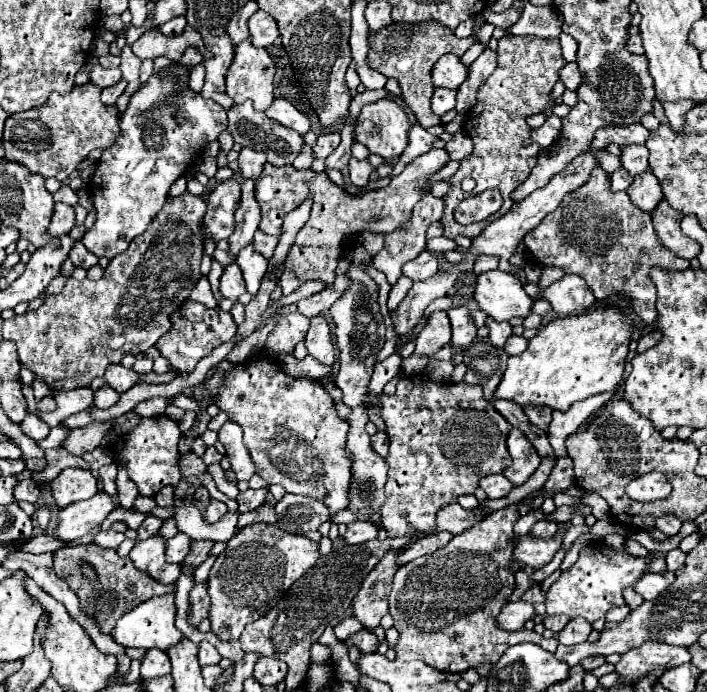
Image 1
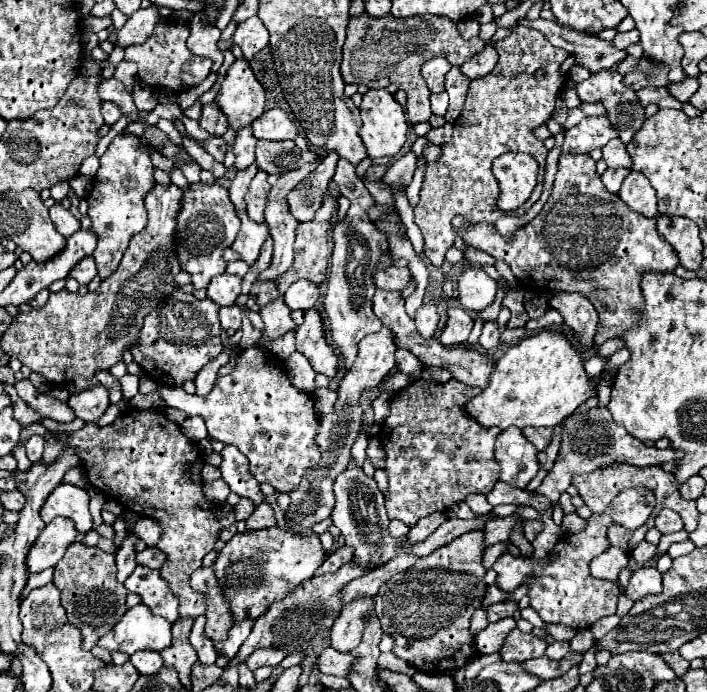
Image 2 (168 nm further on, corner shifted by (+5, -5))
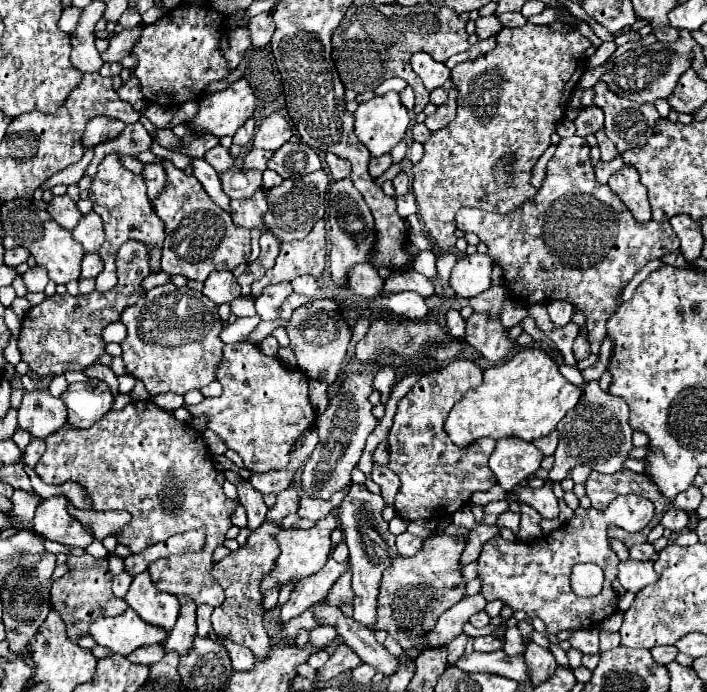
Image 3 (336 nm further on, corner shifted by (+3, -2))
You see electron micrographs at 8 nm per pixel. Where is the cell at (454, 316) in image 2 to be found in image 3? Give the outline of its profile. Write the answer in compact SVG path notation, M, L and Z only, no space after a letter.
M450 309L446 313L446 327L448 327L448 333L456 339L462 339L464 337L464 331L466 331L466 321L462 319L460 311L454 311Z

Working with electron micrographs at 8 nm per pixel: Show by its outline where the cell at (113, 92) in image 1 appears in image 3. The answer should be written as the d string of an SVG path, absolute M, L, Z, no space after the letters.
M96 117L88 123L88 127L84 131L84 147L92 147L92 145L98 145L102 141L114 139L122 133L124 127L126 127L126 123L122 123L120 119Z

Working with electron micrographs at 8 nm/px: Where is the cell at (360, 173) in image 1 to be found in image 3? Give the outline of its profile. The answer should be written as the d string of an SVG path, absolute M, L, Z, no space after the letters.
M326 155L326 163L328 163L328 169L332 173L334 179L344 179L344 177L350 177L350 163L336 157L336 155Z

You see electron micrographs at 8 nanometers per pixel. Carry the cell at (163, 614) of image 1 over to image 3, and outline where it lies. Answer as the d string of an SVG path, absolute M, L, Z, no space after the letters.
M130 607L118 617L104 617L92 623L90 635L98 645L120 655L130 655L134 649L144 645L164 643L168 637L164 629L142 621L140 615Z

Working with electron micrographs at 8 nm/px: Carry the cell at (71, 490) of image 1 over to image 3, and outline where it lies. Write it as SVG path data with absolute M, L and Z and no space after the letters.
M54 495L44 499L34 517L34 531L46 535L50 541L66 543L70 547L88 547L94 541L92 531L68 513L70 499L66 495Z

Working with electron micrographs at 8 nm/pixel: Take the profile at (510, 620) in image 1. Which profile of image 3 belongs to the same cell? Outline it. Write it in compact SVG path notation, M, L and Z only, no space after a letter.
M486 635L486 637L474 637L474 651L478 653L490 653L490 651L498 651L502 649L504 641L498 639L498 637L492 637L492 635Z

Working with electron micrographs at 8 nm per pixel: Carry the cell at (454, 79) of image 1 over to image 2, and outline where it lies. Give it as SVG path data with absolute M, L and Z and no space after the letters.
M432 58L430 62L422 64L422 76L430 88L430 92L444 92L444 76L450 70L446 58Z

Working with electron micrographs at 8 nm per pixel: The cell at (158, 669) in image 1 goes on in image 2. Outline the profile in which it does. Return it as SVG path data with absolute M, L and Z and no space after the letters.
M138 652L130 656L130 662L140 674L156 674L162 668L162 658L158 652Z

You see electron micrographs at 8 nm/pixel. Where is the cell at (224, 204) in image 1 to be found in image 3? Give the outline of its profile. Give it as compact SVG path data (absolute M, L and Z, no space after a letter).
M164 161L168 173L168 187L152 203L154 213L166 225L166 239L162 245L162 269L170 275L184 275L188 279L206 281L212 271L228 269L246 263L250 255L250 231L236 227L230 213L218 207L204 191L194 175L186 175L170 161Z

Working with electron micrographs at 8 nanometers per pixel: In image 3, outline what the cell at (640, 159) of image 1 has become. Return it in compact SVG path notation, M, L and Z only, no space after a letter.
M598 131L598 133L596 133L596 139L598 139L598 147L600 147L600 157L602 157L602 161L612 161L612 159L616 159L616 157L620 155L618 149L616 149L616 145L606 137L604 131Z

